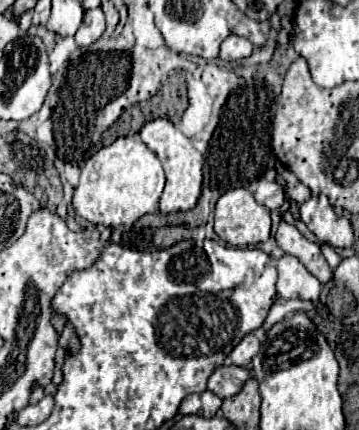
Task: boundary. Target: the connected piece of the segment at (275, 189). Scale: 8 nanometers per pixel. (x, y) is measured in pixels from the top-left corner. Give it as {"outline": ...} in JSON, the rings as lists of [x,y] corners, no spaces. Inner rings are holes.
{"outline":[[[260,179],[258,181],[254,197],[266,209],[280,209],[280,205],[286,201],[282,185],[278,181],[268,181],[268,179]]]}

